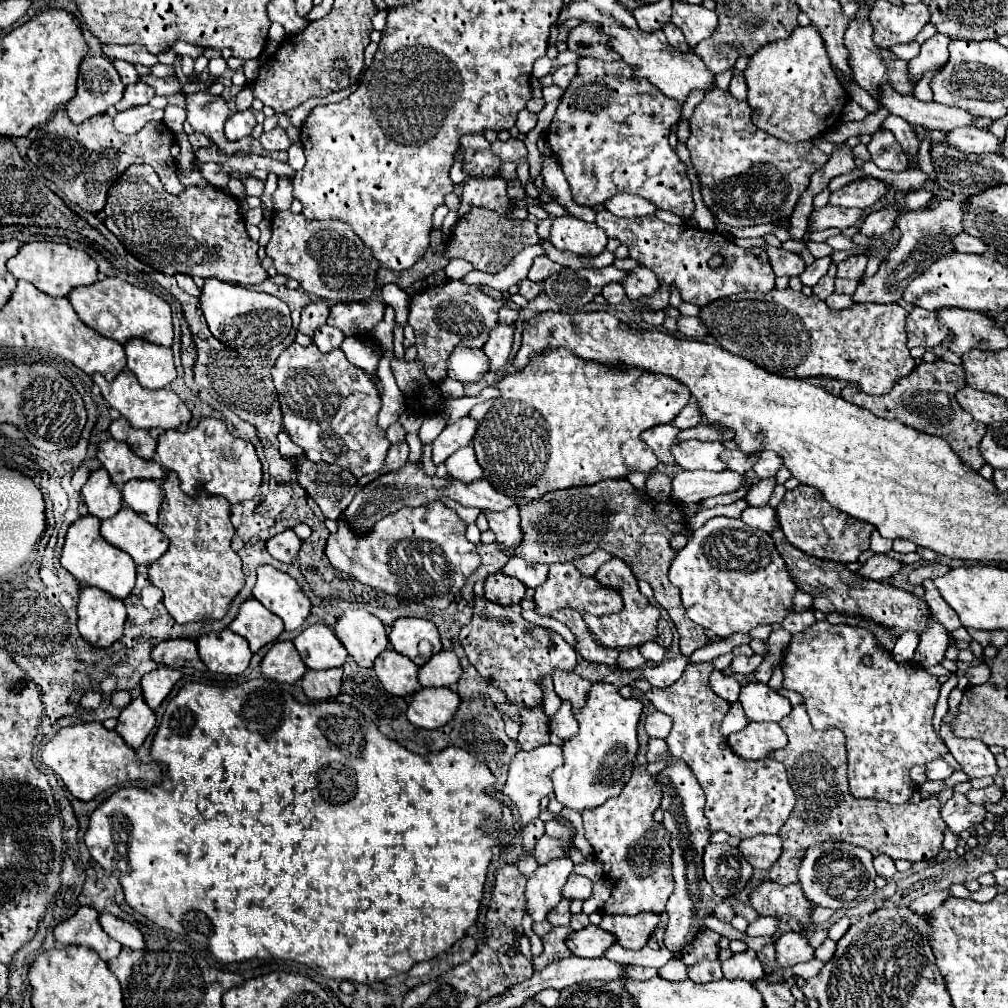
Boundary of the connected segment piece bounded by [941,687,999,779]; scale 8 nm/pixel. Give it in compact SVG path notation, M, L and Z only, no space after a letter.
M957 687L949 693L949 713L945 715L943 723L941 723L941 737L945 741L945 745L949 747L949 753L957 759L957 763L963 767L963 771L973 779L973 777L989 777L995 775L999 771L993 753L987 749L985 743L975 741L975 739L959 739L955 735L951 735L949 731L949 721L953 719L957 705L961 703L963 691L959 691Z

